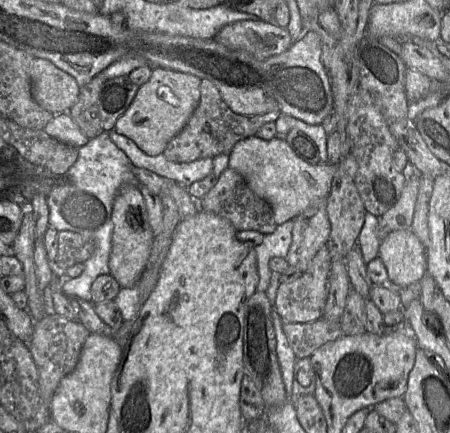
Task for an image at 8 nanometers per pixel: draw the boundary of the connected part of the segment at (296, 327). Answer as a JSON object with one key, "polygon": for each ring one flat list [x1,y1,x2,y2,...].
{"polygon":[[321,318,310,323,282,323,288,342,298,359,310,357,325,343,342,336,340,321]]}

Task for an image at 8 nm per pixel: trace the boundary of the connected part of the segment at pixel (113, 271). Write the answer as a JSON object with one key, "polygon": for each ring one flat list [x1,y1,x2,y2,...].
{"polygon":[[124,185,119,189,113,202,111,219,112,248,108,262,110,275,122,288,131,288,140,281,155,237,149,225,145,201,138,186]]}

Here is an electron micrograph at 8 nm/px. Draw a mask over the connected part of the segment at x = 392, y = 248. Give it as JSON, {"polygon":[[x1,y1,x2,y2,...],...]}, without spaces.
{"polygon":[[411,229,389,233,379,246,378,257,383,261,389,285,406,287,419,282,426,273,426,252]]}

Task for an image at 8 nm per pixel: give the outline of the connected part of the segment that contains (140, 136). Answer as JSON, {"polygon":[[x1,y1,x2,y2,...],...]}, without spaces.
{"polygon":[[161,67,152,68,149,80,139,87,126,112,113,130,131,139,145,154,158,156,186,126,200,102,201,79]]}

